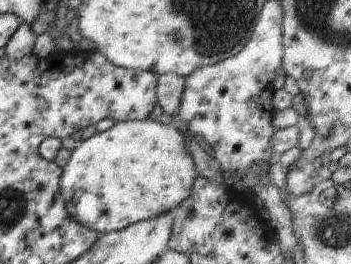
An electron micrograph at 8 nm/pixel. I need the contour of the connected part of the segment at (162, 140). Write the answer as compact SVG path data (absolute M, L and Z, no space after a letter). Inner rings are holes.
M151 118L115 122L105 132L100 132L85 141L78 142L71 158L62 168L59 188L64 198L68 215L99 235L126 229L129 225L149 220L176 208L190 197L198 177L195 163L187 150L187 139L175 124L163 124Z

